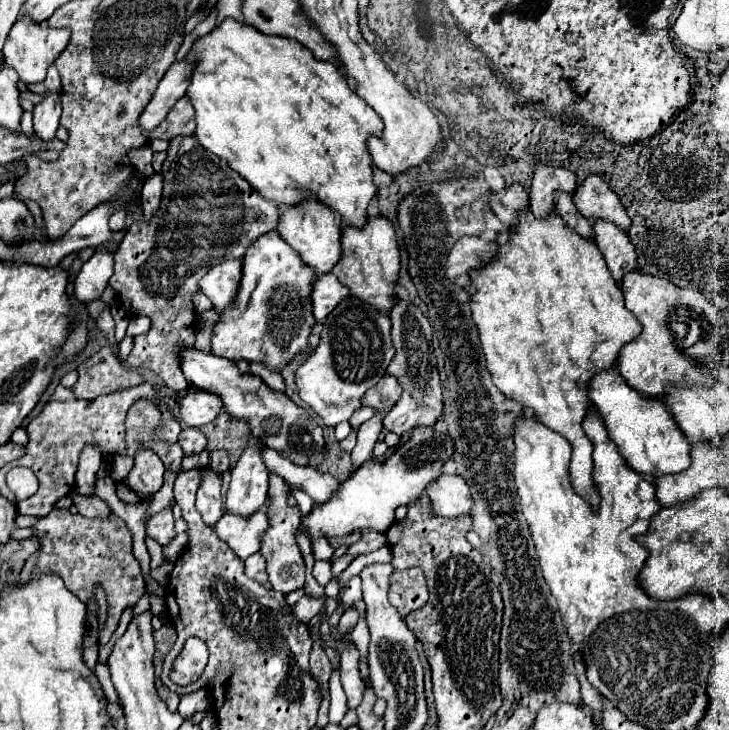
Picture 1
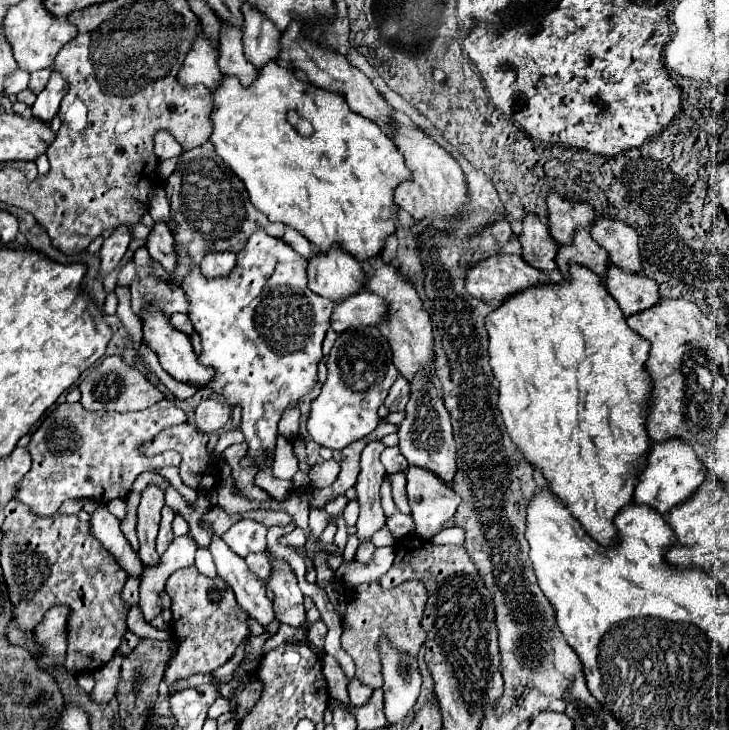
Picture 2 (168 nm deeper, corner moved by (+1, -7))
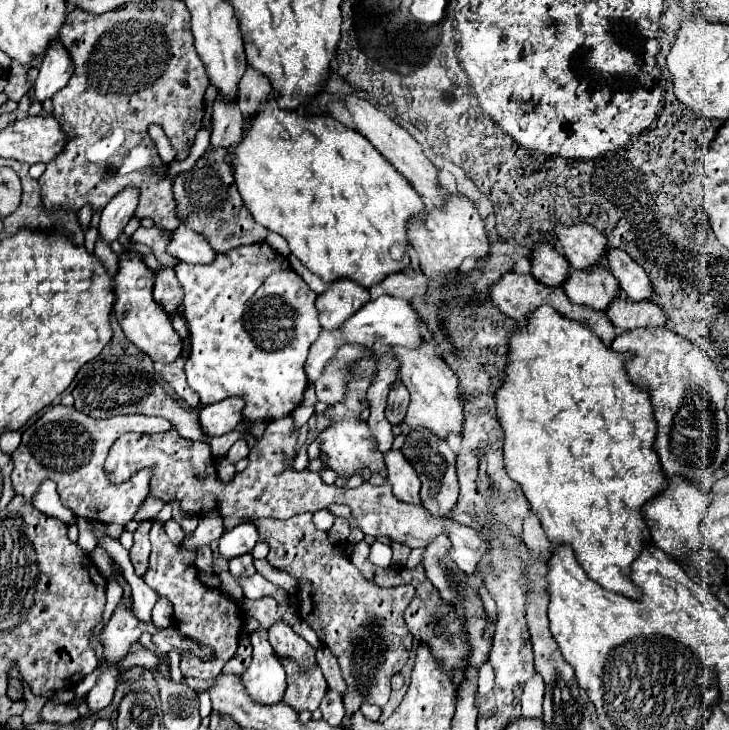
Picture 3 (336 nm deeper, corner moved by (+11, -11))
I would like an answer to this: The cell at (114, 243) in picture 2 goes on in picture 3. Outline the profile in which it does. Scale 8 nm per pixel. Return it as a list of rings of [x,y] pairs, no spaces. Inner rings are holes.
[[[126,189],[120,195],[116,195],[102,211],[100,229],[98,229],[100,239],[106,241],[108,245],[112,241],[118,241],[118,237],[122,235],[130,217],[134,215],[134,209],[136,209],[136,191]]]

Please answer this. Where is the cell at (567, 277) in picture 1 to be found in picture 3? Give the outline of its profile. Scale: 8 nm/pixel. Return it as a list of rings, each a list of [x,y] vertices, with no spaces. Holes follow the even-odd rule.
[[[550,305],[536,307],[522,325],[516,325],[508,333],[508,363],[504,367],[504,383],[496,391],[496,415],[502,425],[502,431],[504,431],[504,467],[506,467],[508,475],[522,487],[532,511],[540,517],[540,523],[542,523],[548,539],[552,543],[572,545],[580,567],[586,571],[586,575],[592,581],[600,583],[604,589],[616,591],[616,593],[628,595],[628,597],[640,597],[640,591],[636,591],[636,587],[632,587],[632,583],[628,579],[630,563],[640,555],[642,543],[650,539],[646,523],[638,511],[644,505],[644,501],[648,501],[652,495],[656,495],[658,491],[662,491],[666,487],[666,477],[660,467],[660,459],[658,459],[656,451],[652,451],[652,443],[656,437],[656,419],[654,419],[654,411],[652,411],[652,399],[650,399],[648,387],[640,387],[640,385],[632,383],[632,379],[628,377],[628,371],[626,371],[628,359],[630,359],[630,353],[614,351],[588,325],[564,317]]]

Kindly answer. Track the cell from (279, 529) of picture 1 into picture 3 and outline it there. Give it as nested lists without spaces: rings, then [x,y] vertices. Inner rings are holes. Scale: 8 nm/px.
[[[280,619],[268,629],[268,641],[274,647],[276,655],[296,659],[304,667],[316,665],[316,657],[314,657],[316,651],[314,651],[314,647],[308,645],[300,635],[296,635],[294,629],[286,621]]]

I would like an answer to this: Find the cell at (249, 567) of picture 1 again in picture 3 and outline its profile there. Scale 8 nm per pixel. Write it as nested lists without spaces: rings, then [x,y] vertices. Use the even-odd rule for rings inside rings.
[[[240,555],[236,559],[230,559],[230,573],[234,575],[234,579],[242,579],[242,577],[252,577],[256,573],[256,567],[252,563],[252,555]]]

